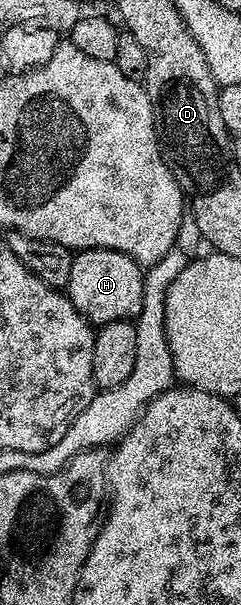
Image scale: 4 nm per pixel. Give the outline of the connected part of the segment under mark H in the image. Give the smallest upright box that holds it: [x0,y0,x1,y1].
[67,248,145,326]

